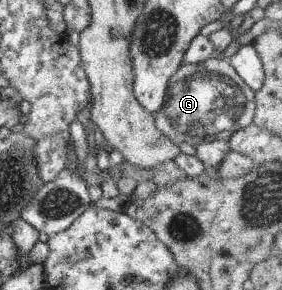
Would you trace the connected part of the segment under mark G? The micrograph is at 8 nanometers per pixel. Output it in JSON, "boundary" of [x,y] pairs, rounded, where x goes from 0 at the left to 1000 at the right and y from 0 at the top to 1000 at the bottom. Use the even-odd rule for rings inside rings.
{"boundary":[[[780,193],[638,224],[596,276],[574,369],[539,393],[546,431],[617,500],[652,490],[684,503],[713,486],[805,479],[812,462],[897,424],[897,317],[812,214]]]}

